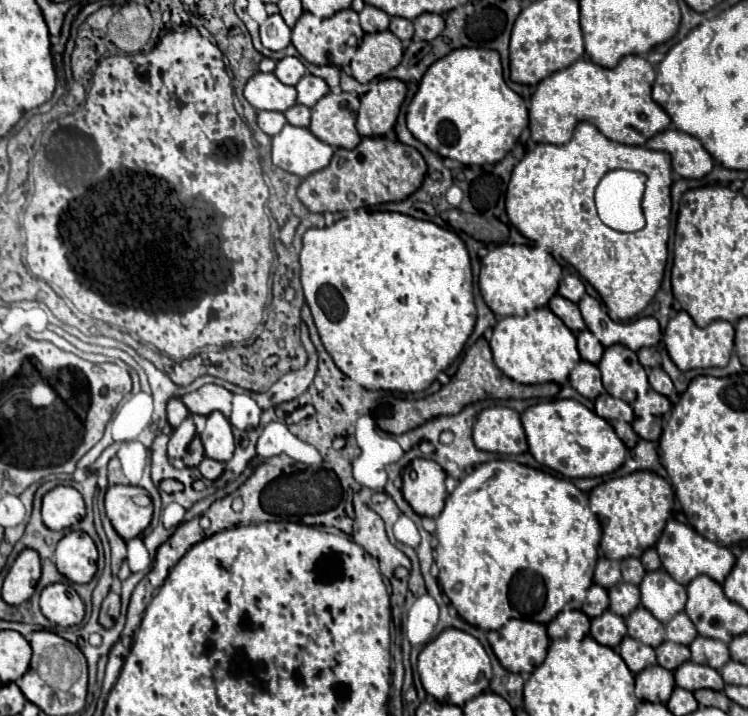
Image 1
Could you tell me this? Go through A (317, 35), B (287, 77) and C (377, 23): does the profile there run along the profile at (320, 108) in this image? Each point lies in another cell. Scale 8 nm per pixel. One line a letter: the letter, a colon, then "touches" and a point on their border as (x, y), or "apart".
A: apart
B: apart
C: apart

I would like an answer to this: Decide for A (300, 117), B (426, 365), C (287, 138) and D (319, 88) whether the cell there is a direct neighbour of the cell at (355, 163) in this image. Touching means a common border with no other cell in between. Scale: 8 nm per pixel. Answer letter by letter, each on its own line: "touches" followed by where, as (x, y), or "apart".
A: apart
B: touches (361, 208)
C: touches (320, 168)
D: apart

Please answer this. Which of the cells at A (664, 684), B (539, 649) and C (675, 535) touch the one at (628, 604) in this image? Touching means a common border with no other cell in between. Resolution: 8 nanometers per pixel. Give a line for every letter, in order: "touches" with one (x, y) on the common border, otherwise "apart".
A: apart
B: apart
C: apart

